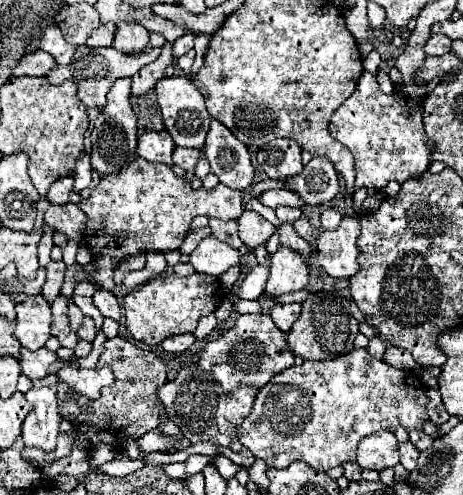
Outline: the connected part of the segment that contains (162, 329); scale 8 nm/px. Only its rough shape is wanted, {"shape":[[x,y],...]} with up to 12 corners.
{"shape":[[155,276],[123,298],[133,340],[193,332],[223,302],[215,276]]}

